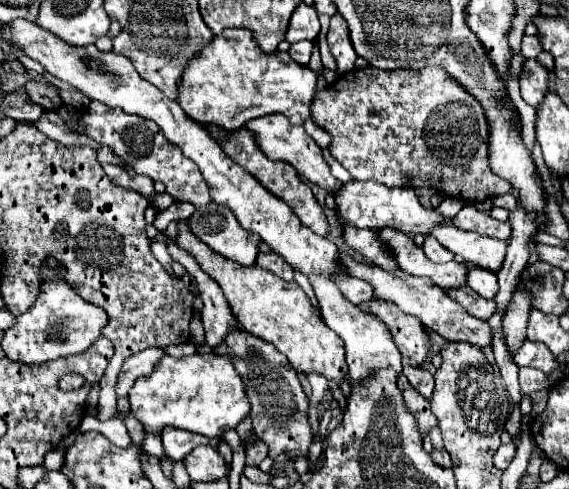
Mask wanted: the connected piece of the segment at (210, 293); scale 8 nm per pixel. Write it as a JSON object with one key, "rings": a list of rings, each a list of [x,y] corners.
{"rings":[[[168,241],[168,253],[174,261],[182,263],[184,269],[198,283],[198,291],[200,291],[200,297],[204,301],[202,323],[206,329],[206,345],[210,345],[210,347],[222,345],[224,337],[232,329],[240,329],[234,313],[230,311],[230,305],[226,303],[226,297],[222,295],[222,289],[204,271],[200,271],[198,263],[192,259],[192,255],[188,255],[188,251],[178,249],[174,241]]]}

